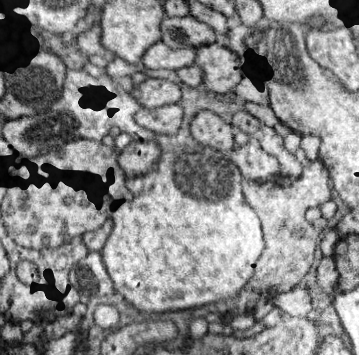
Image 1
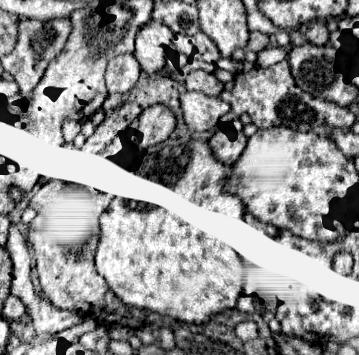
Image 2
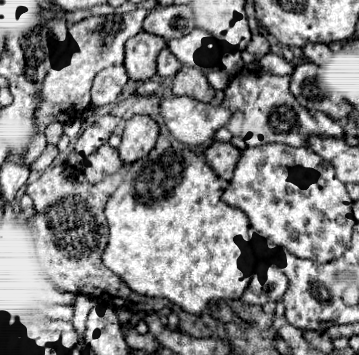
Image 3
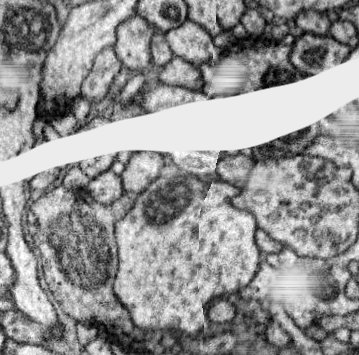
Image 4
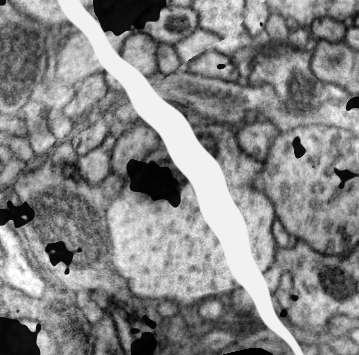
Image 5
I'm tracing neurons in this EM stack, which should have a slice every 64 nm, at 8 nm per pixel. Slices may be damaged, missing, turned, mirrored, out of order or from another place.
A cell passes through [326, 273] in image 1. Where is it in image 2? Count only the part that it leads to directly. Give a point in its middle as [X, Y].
[13, 308]

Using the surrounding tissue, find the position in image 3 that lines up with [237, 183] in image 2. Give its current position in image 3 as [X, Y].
[235, 193]

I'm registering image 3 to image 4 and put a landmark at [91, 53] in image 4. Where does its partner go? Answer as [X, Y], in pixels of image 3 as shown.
[100, 65]

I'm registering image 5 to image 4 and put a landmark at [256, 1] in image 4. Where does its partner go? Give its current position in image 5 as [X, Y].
[278, 8]

